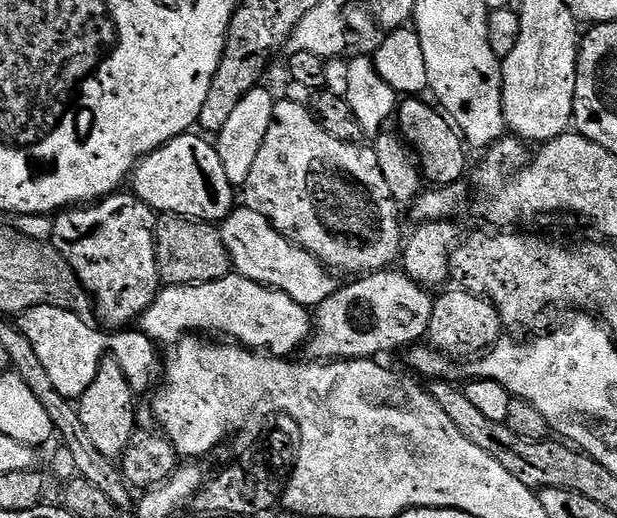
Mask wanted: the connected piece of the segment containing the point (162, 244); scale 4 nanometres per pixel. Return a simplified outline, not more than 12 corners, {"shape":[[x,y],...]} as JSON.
{"shape":[[161,214],[157,276],[193,286],[231,273],[220,229]]}

